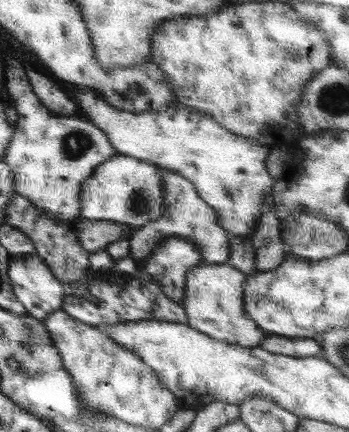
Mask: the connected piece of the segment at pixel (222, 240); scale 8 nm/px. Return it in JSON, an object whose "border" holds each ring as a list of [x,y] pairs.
{"border":[[[161,169],[163,172],[163,211],[162,216],[154,222],[147,223],[133,232],[130,242],[129,256],[140,266],[147,262],[153,250],[165,239],[177,237],[191,241],[201,253],[202,264],[217,264],[229,262],[229,245],[231,237],[218,221],[214,208],[207,204],[197,194],[195,185],[171,169]]]}

